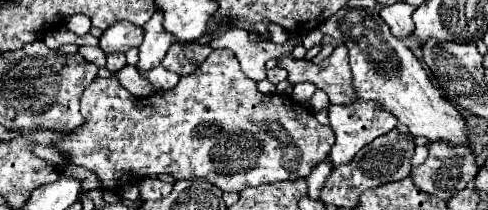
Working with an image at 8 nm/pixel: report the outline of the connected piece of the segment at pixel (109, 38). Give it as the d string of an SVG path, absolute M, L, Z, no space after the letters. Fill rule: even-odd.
M119 21L117 25L113 25L107 31L103 31L99 41L101 41L99 47L105 53L115 53L115 51L125 53L127 49L141 45L143 27L137 27L137 25L129 23L129 21Z

